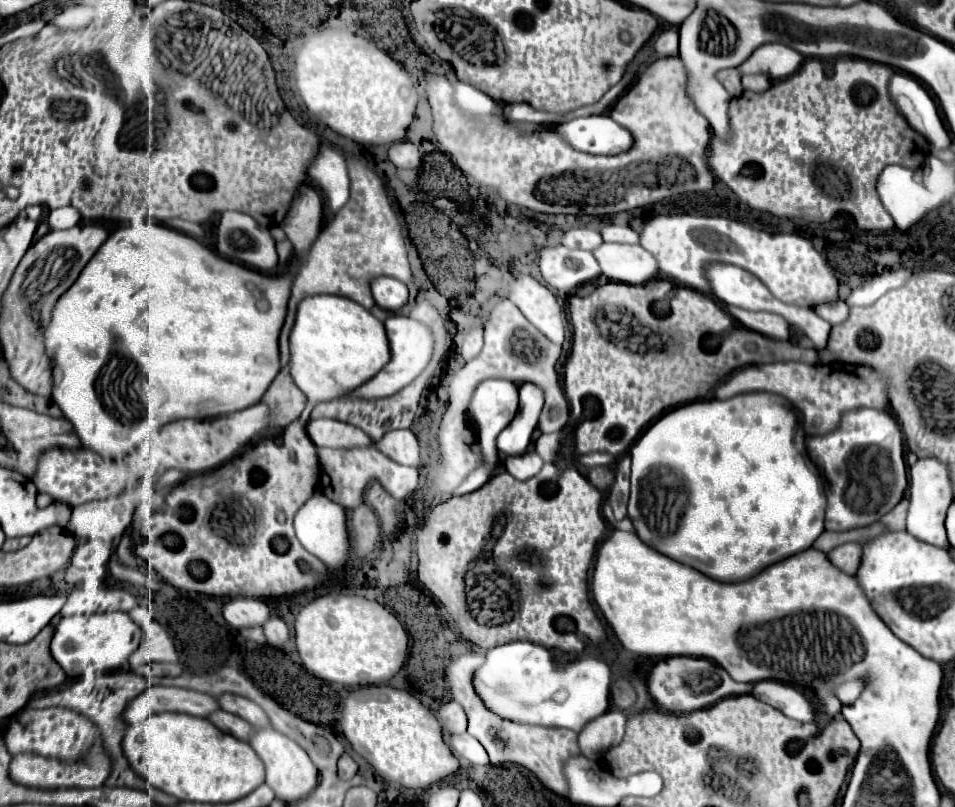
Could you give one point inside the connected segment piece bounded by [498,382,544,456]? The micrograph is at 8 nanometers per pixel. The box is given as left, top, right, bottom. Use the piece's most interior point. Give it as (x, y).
(514, 439)

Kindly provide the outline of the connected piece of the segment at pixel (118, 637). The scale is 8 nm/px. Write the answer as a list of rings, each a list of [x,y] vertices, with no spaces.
[[[106,610],[104,614],[66,616],[54,626],[50,652],[70,678],[80,678],[86,672],[118,670],[142,640],[140,628],[122,610]]]

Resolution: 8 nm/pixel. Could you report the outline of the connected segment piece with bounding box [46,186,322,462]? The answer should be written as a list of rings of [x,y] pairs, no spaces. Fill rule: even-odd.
[[[302,186],[298,196],[292,202],[292,208],[288,210],[288,214],[282,222],[284,232],[294,234],[294,258],[292,258],[290,270],[282,276],[276,276],[276,278],[260,274],[260,272],[250,270],[246,266],[234,264],[226,258],[220,258],[218,254],[214,254],[212,250],[202,246],[198,240],[194,240],[186,234],[178,234],[176,230],[160,226],[156,222],[146,222],[146,224],[138,224],[138,226],[124,226],[124,228],[112,232],[110,238],[102,244],[102,248],[94,254],[94,260],[82,270],[82,276],[62,296],[62,300],[58,300],[58,304],[54,306],[54,316],[52,316],[50,328],[46,330],[46,350],[54,358],[54,392],[52,392],[52,396],[58,402],[64,416],[72,422],[84,448],[90,448],[92,452],[96,452],[104,460],[118,462],[118,460],[126,458],[132,452],[132,448],[138,446],[138,442],[142,442],[140,438],[152,434],[154,430],[162,428],[168,422],[174,422],[180,418],[214,418],[214,416],[242,410],[242,408],[248,408],[248,406],[260,402],[260,398],[264,396],[264,392],[268,390],[268,386],[272,384],[276,374],[280,372],[278,336],[280,336],[280,330],[282,330],[282,324],[286,318],[286,310],[288,310],[292,272],[296,272],[298,264],[302,264],[302,258],[308,254],[312,242],[318,238],[320,224],[322,224],[322,198],[312,186]]]

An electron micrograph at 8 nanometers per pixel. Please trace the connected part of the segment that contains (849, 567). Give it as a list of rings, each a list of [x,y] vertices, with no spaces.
[[[846,542],[842,546],[838,546],[836,550],[832,550],[828,554],[828,558],[832,560],[832,564],[836,564],[842,572],[846,574],[856,574],[858,566],[860,566],[860,558],[862,558],[862,544],[860,542]]]

